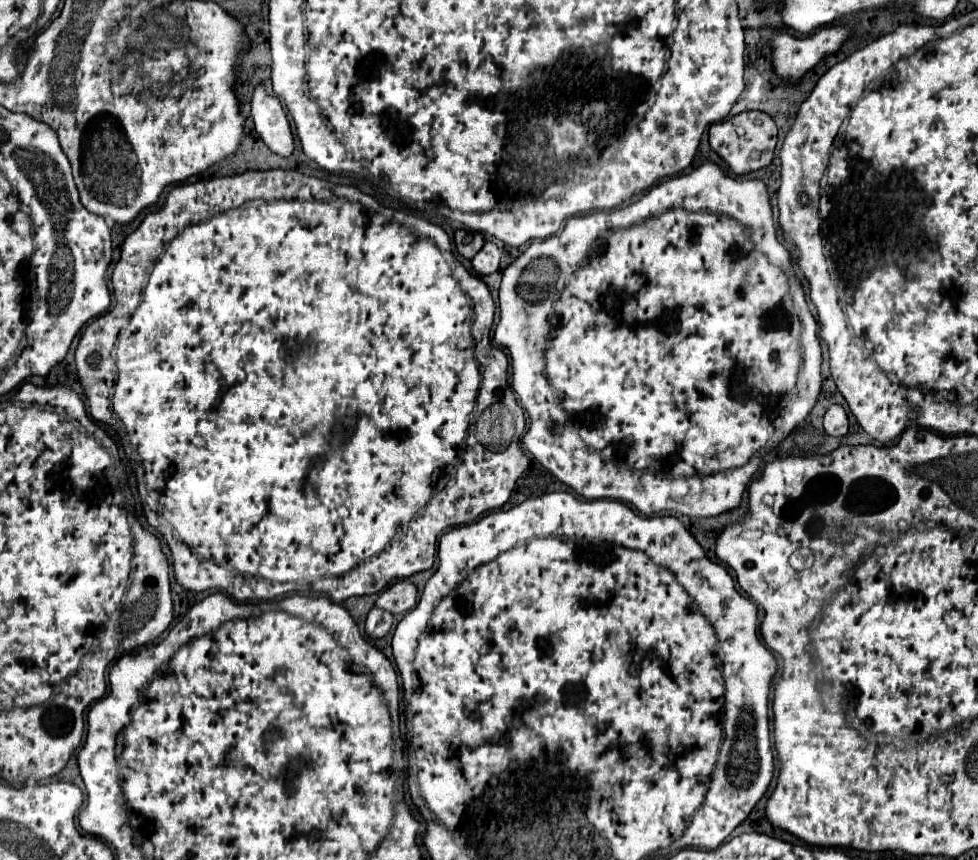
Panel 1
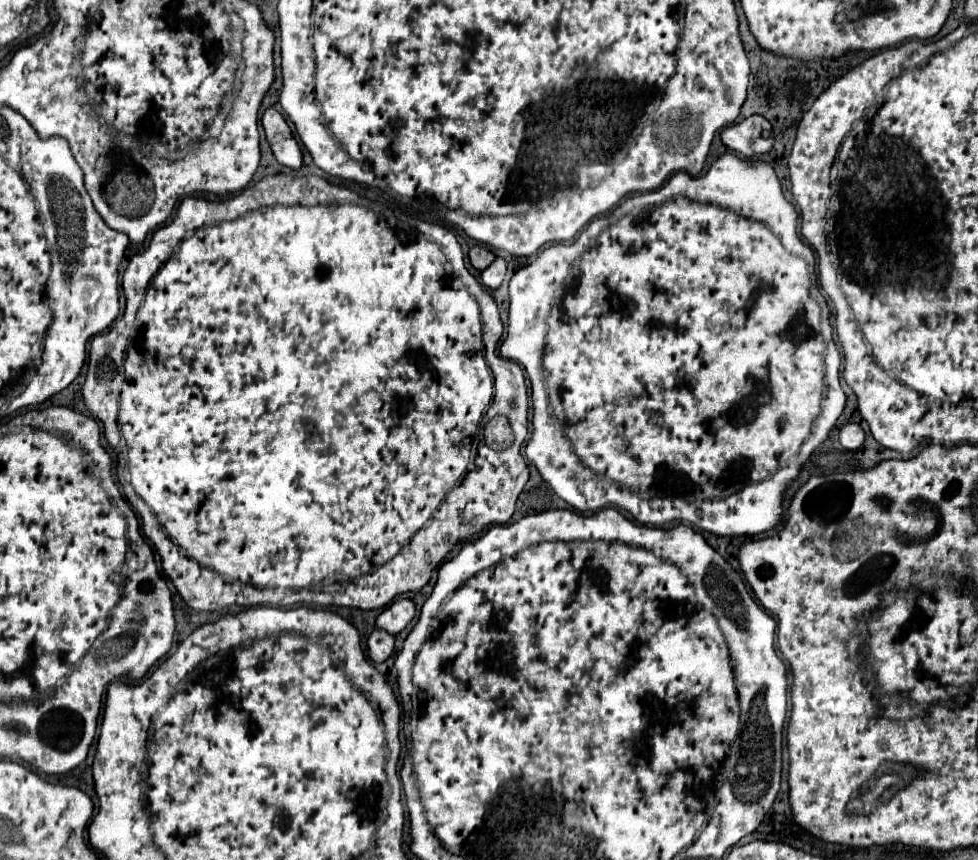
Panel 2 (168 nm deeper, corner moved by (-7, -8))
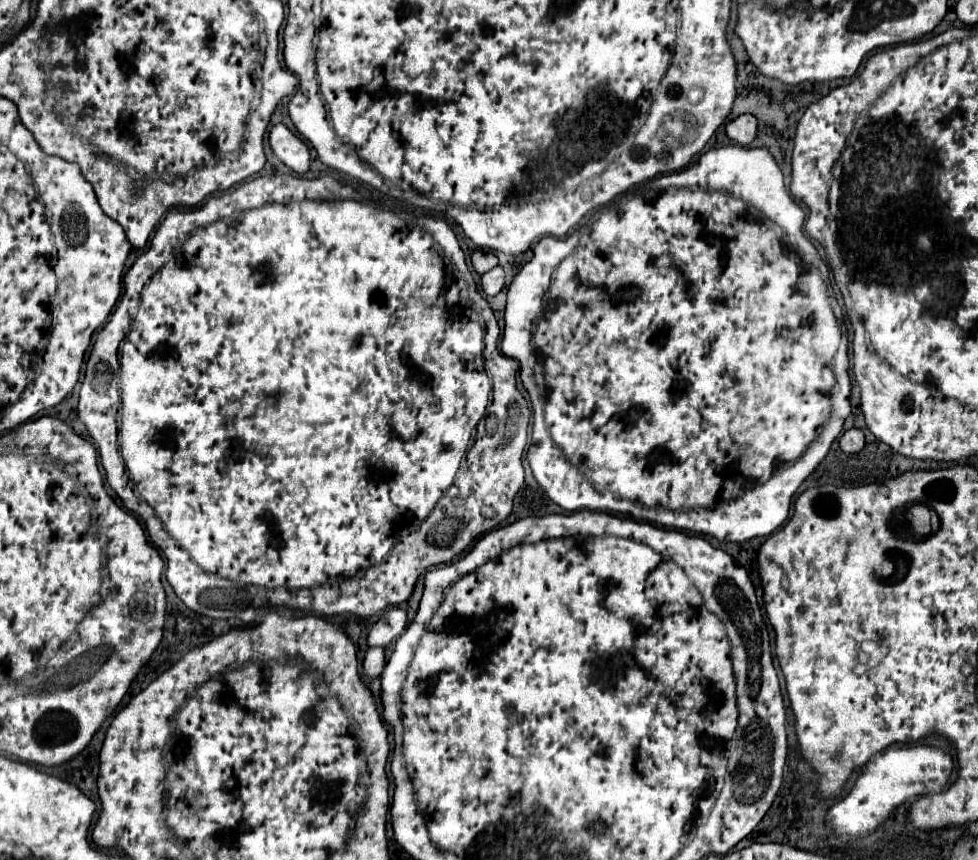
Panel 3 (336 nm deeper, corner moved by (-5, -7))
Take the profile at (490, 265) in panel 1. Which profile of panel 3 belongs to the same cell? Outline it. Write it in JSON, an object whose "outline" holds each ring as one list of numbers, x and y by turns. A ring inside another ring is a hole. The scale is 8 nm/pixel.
{"outline":[[495,267,495,269,487,271,485,275,481,275,481,287,489,297,493,297,503,289,503,279,505,279,503,267]]}

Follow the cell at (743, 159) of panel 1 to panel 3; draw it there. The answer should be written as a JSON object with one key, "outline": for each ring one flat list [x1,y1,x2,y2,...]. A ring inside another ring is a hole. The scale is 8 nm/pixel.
{"outline":[[739,115,727,123,727,137,741,147,749,147,757,137,757,119,753,115]]}

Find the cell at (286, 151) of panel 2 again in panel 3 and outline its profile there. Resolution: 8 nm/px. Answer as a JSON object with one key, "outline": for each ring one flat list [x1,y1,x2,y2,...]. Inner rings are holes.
{"outline":[[277,123,269,131,269,145,273,153,283,161,289,169,297,173,305,173,309,169,309,149,307,145,295,137,283,123]]}

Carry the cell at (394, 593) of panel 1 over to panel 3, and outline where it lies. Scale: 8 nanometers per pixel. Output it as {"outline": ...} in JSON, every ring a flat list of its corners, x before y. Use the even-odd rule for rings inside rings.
{"outline":[[393,607,381,615,381,619,371,627,367,643,387,647,395,637,403,633,407,625,407,613,401,607]]}

